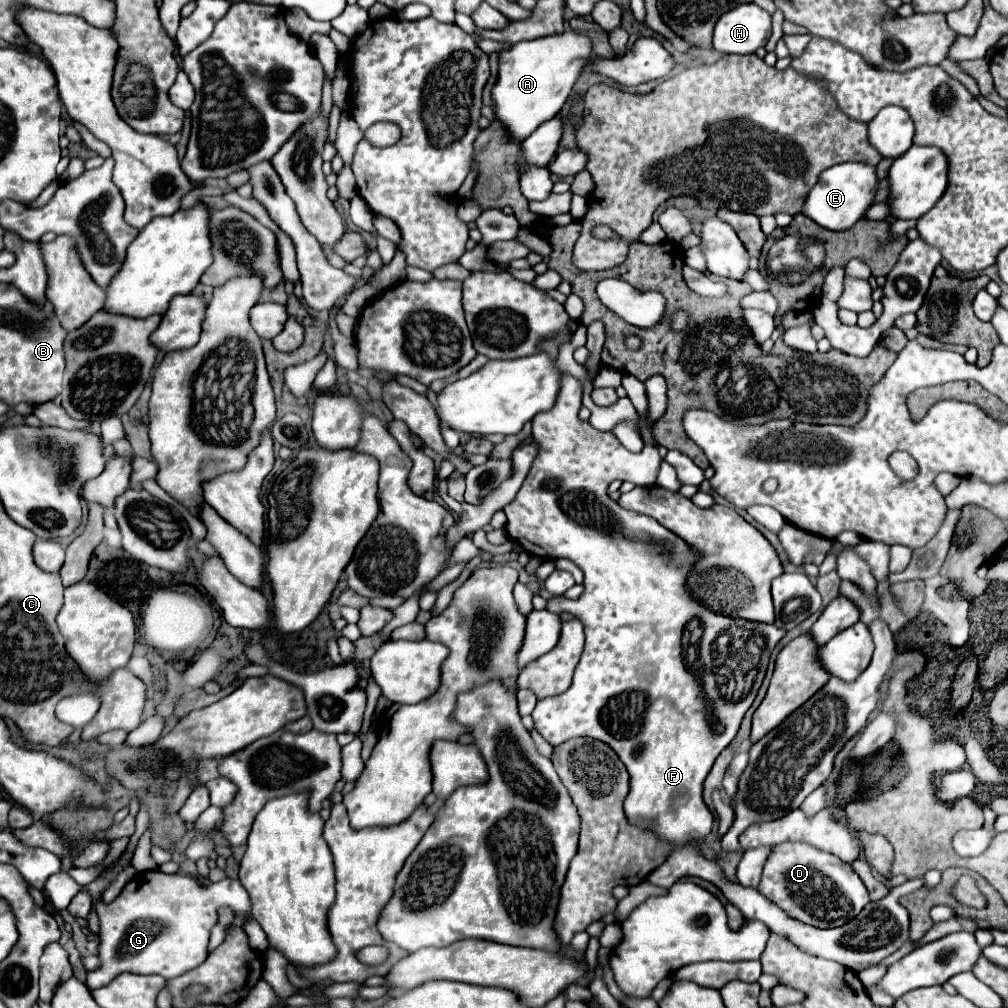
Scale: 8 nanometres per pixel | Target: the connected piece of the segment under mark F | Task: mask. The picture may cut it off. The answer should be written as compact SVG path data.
M562 372L560 394L554 408L538 414L532 420L532 436L540 444L540 452L516 498L504 508L508 516L506 532L522 546L522 550L538 558L568 558L584 572L586 590L578 600L550 598L546 606L554 614L574 614L584 624L586 646L576 666L572 686L564 694L538 700L532 712L536 730L552 746L558 746L572 738L596 738L606 742L620 756L630 772L630 794L624 802L628 820L636 826L658 832L674 846L674 852L668 856L668 860L648 876L652 884L670 888L684 876L704 878L716 884L728 902L740 908L744 918L762 920L772 932L792 940L796 946L814 956L840 962L854 972L862 972L864 968L880 964L908 940L908 910L902 908L898 900L900 896L920 888L922 878L908 880L892 888L882 900L866 904L866 908L848 924L832 930L820 930L788 918L756 888L744 888L740 884L728 882L716 862L702 858L696 840L704 838L712 830L714 822L712 812L702 800L702 782L710 772L716 756L736 736L744 714L752 706L758 688L762 686L770 654L786 632L774 624L718 616L716 612L710 612L706 604L690 600L690 592L686 592L686 576L698 562L698 556L690 544L686 544L680 536L670 534L654 518L620 508L620 504L612 502L608 496L608 484L622 477L627 477L627 481L636 486L653 486L656 482L662 458L652 436L652 424L646 420L648 400L644 384L630 374L622 376L626 394L638 412L644 440L644 448L634 454L626 450L612 434L598 432L588 422L582 422L578 418L578 410L582 408L583 387L573 377Z

